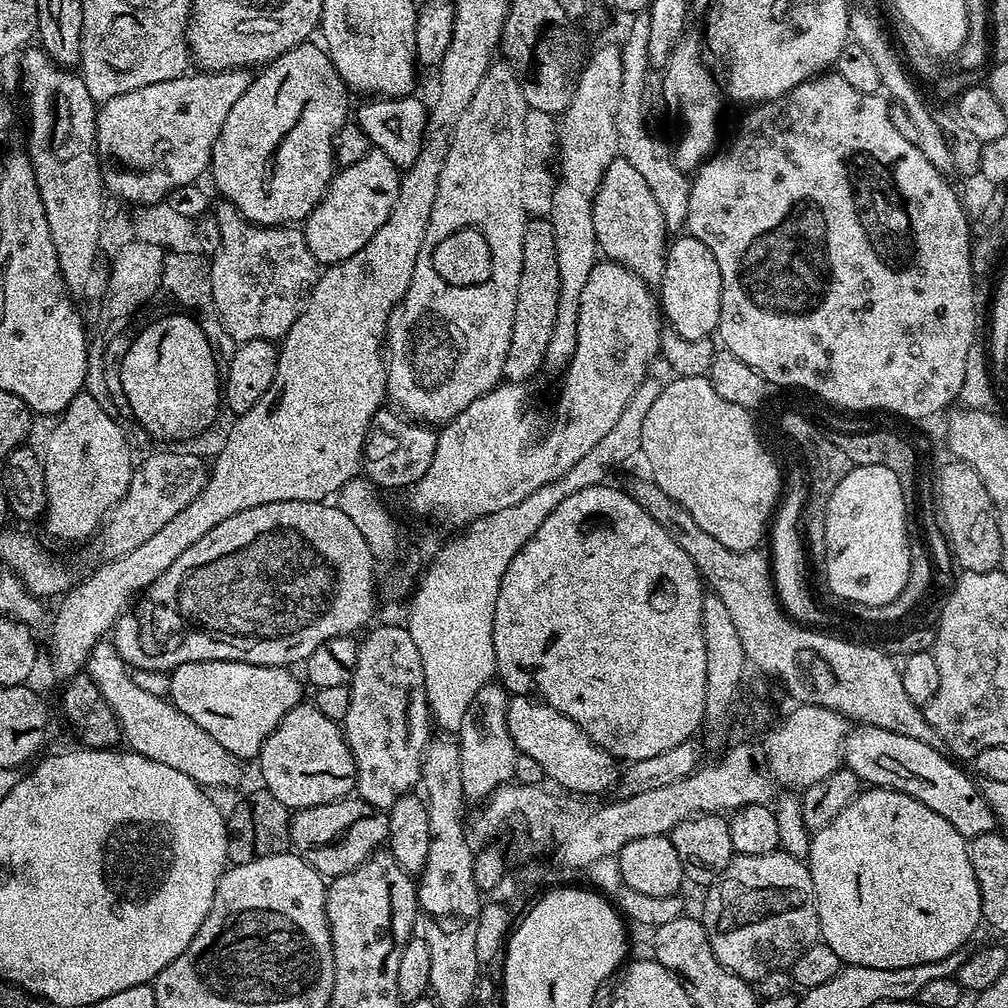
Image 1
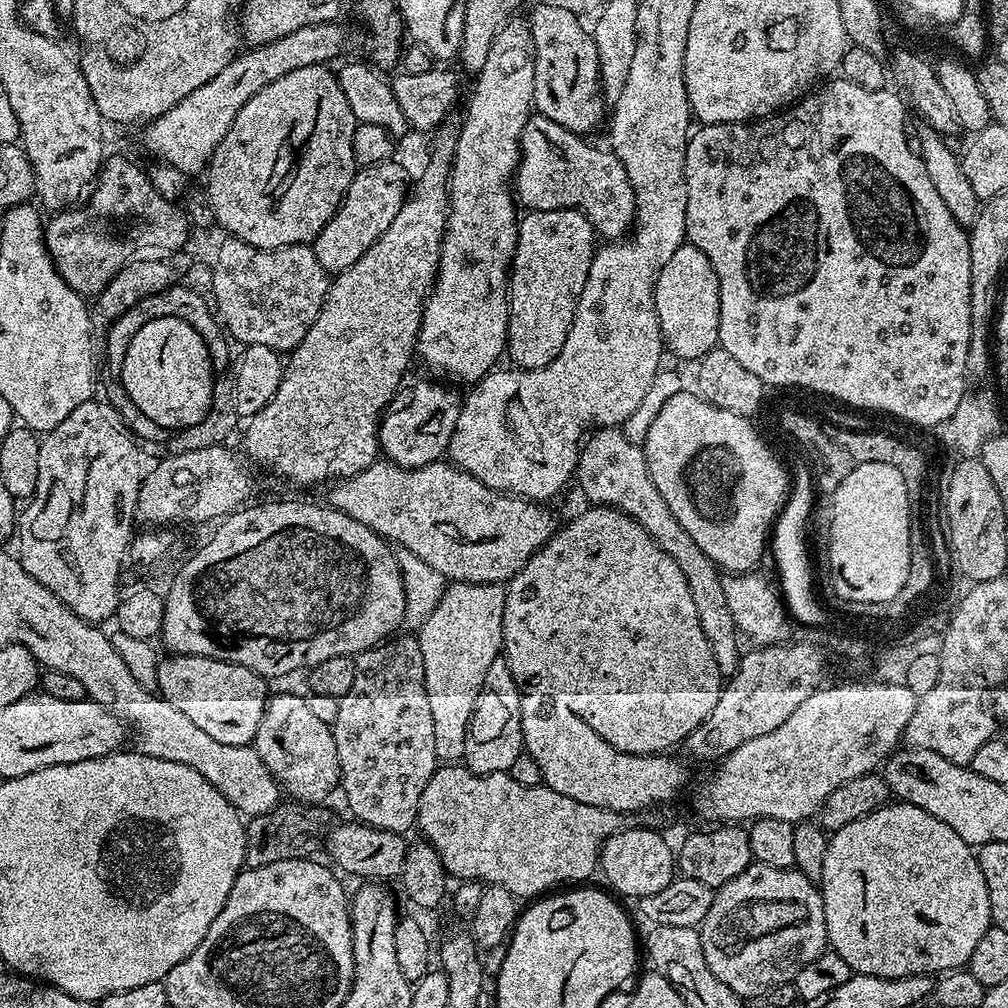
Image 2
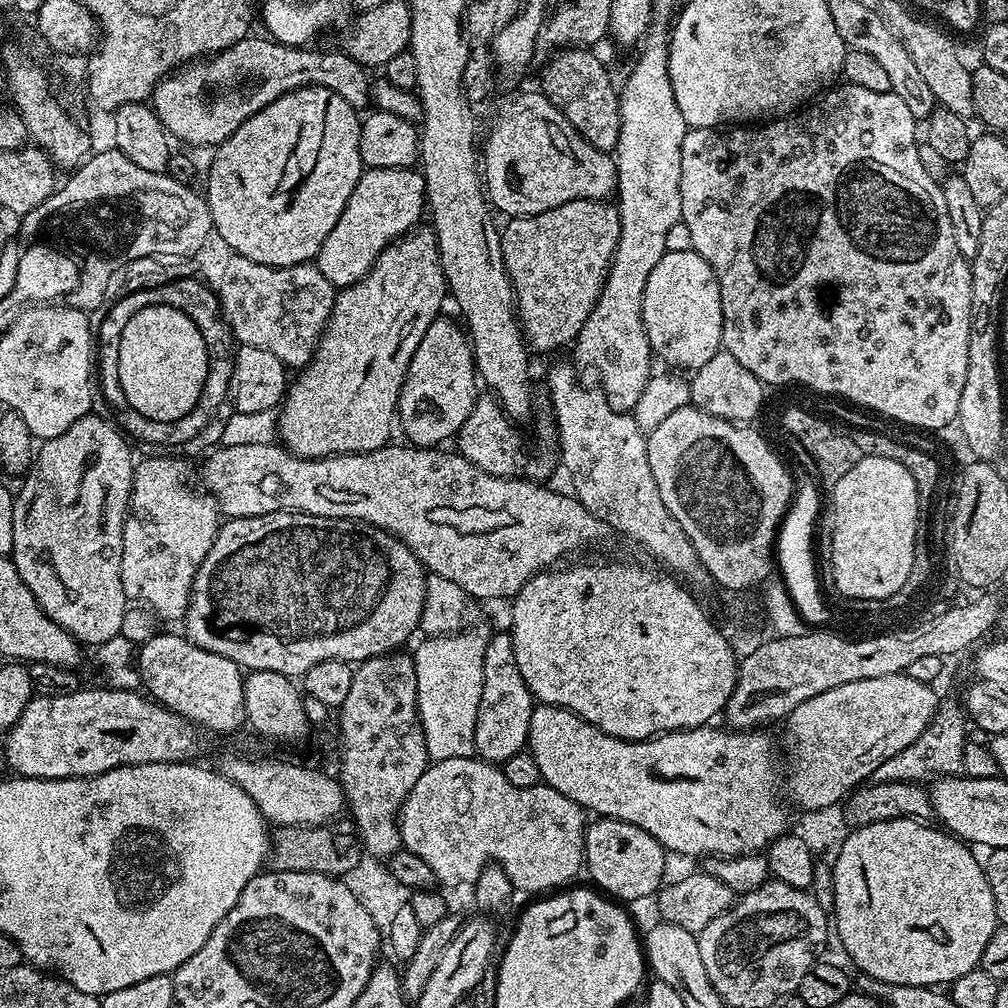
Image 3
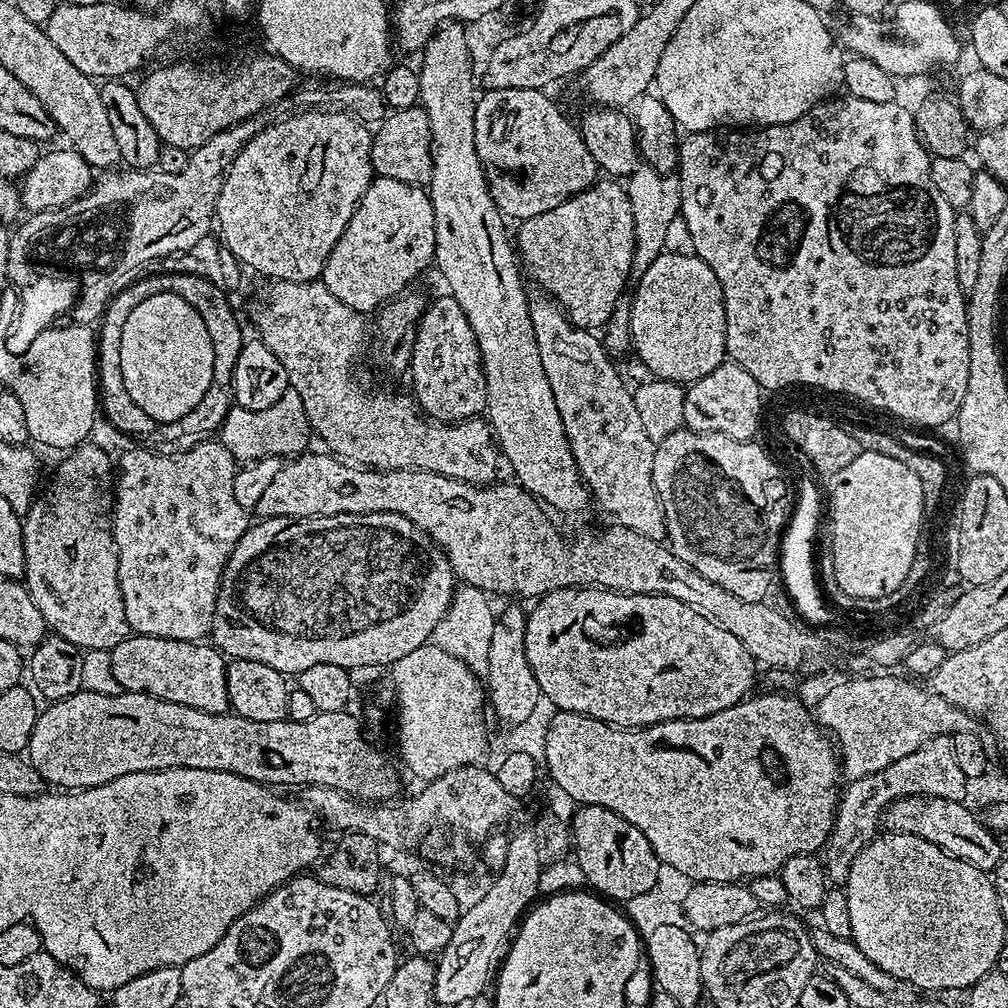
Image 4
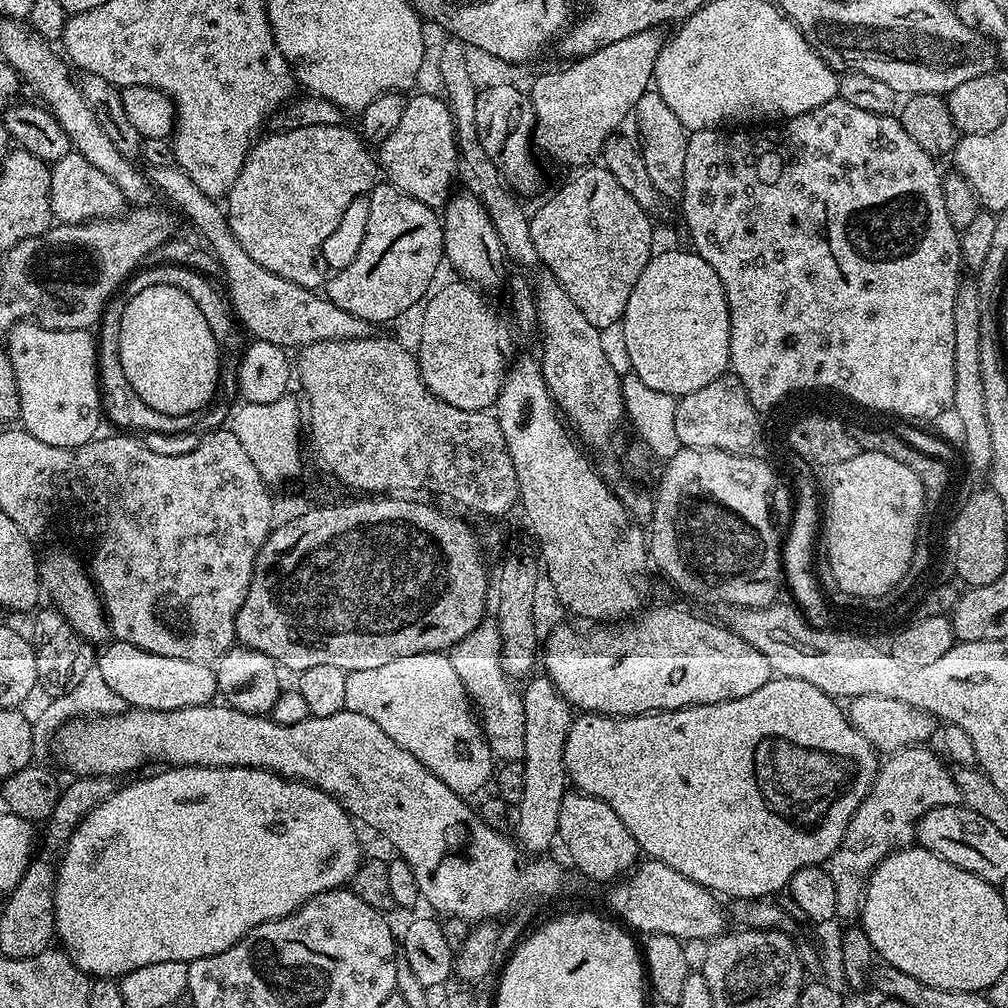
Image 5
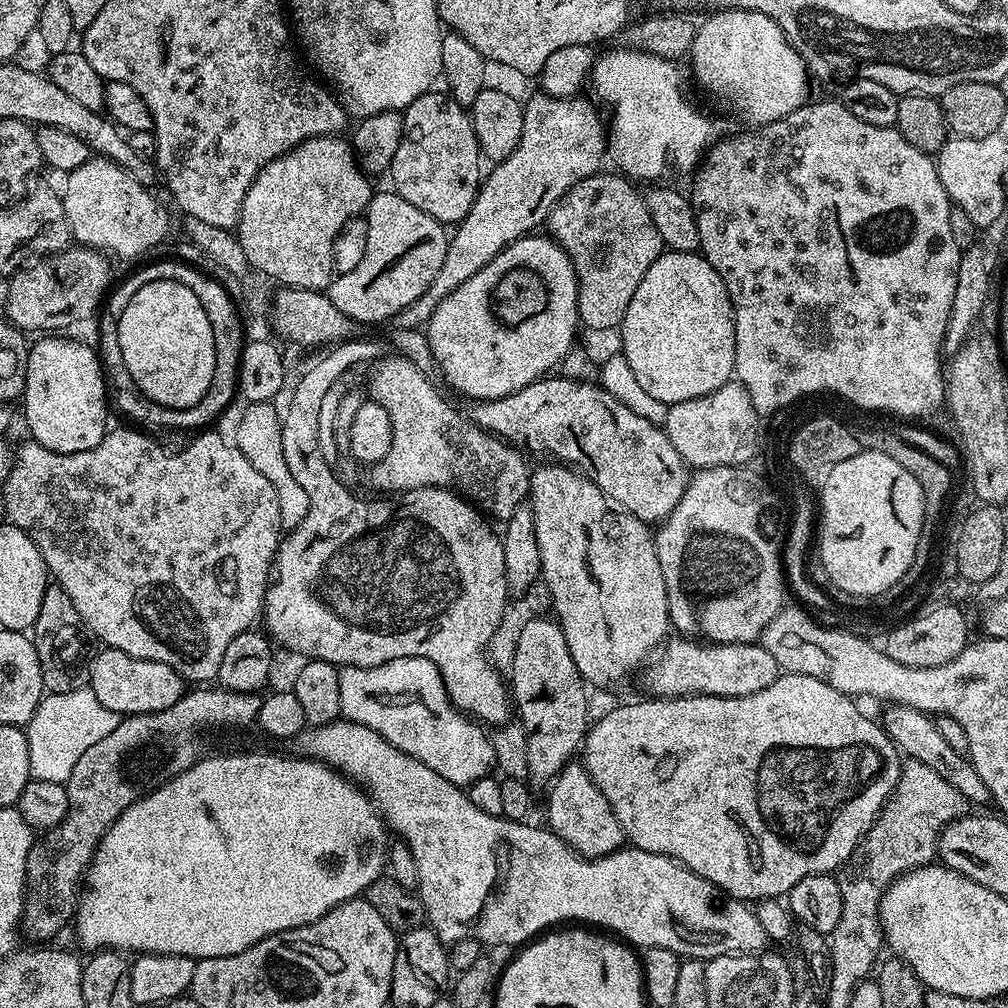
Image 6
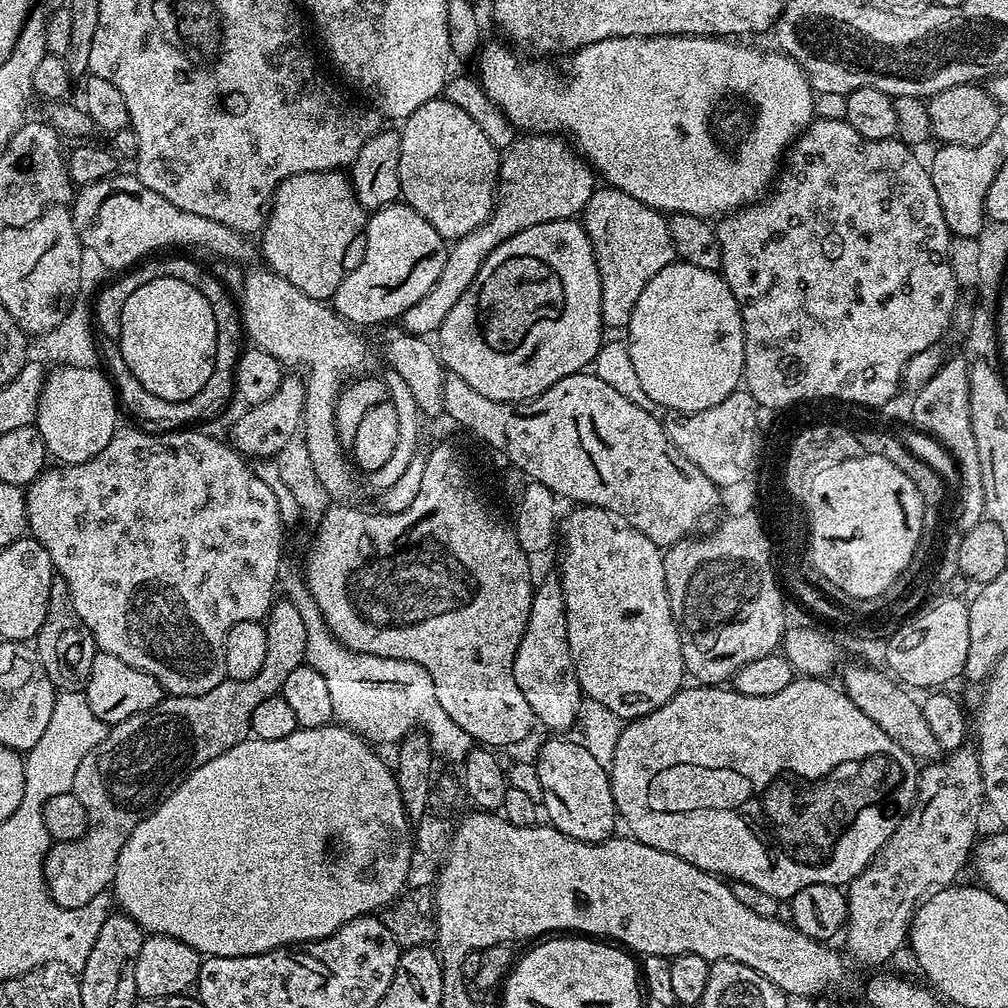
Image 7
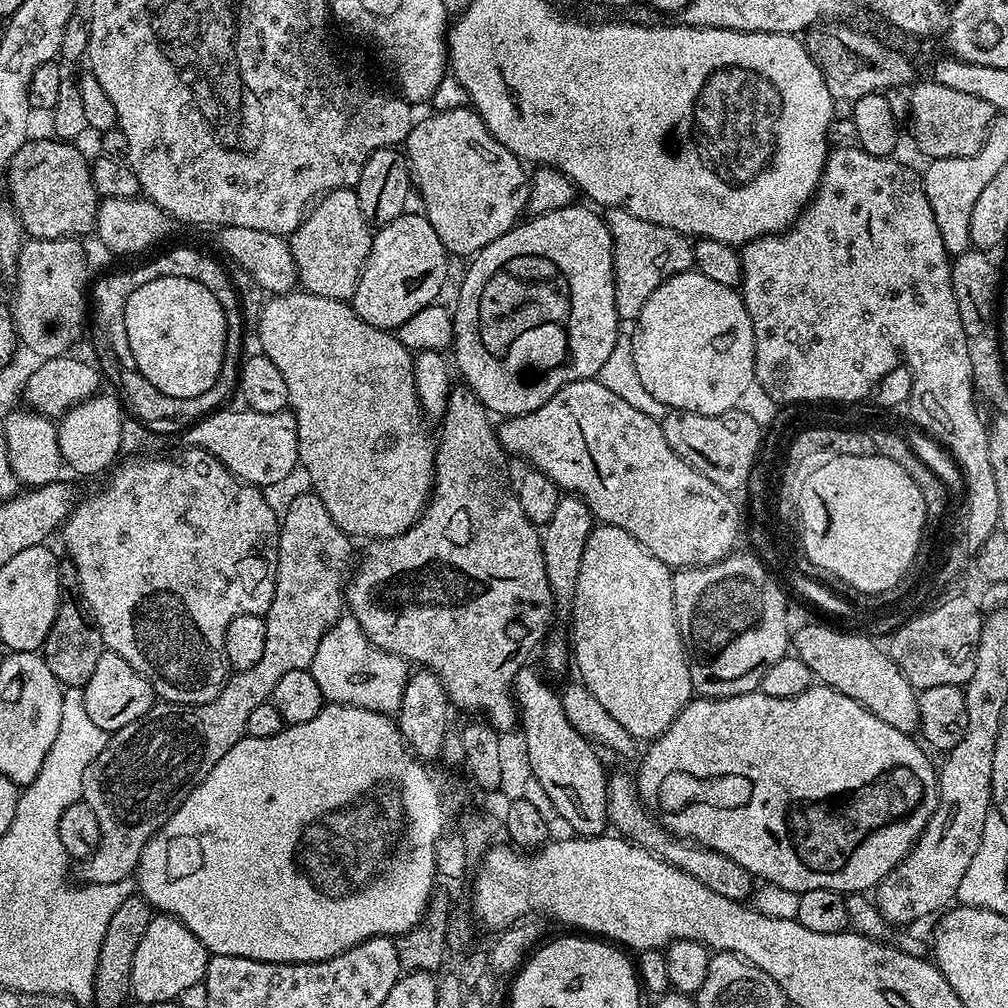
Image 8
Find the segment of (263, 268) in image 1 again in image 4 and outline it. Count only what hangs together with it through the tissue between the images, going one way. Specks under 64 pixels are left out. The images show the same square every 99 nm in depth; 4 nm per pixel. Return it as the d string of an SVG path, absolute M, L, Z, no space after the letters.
M323 279L307 280L306 282L290 282L289 280L274 280L265 283L265 288L257 294L252 300L252 320L256 323L258 331L258 339L266 346L270 346L270 350L274 350L274 354L278 354L278 362L282 362L282 366L286 366L286 374L288 375L288 387L293 388L302 398L302 405L305 407L306 418L309 420L311 431L318 437L325 449L329 453L335 454L339 459L345 462L351 462L357 466L365 468L374 468L382 472L393 472L398 468L414 468L418 472L433 472L434 474L442 474L449 476L455 480L466 481L467 484L491 484L497 479L496 471L499 470L500 464L502 468L502 453L498 447L498 441L492 435L492 426L484 418L473 418L470 420L457 420L455 422L445 422L443 420L433 420L431 416L424 415L420 411L420 405L407 391L404 392L387 392L384 388L371 388L368 384L360 384L360 376L356 373L356 359L364 352L364 343L368 340L368 332L370 336L370 328L364 325L366 320L365 313L356 312L350 306L346 306L346 302L342 302L338 298L334 298L334 294L330 294L330 290L324 285Z

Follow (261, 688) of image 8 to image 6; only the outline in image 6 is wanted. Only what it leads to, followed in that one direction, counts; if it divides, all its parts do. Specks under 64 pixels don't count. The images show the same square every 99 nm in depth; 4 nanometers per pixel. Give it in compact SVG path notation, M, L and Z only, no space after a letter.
M219 686L197 688L197 692L185 691L184 697L174 706L166 706L166 710L125 715L111 734L78 758L66 785L67 818L57 828L43 833L26 858L28 889L22 932L36 940L32 942L55 941L52 939L73 923L84 873L108 827L132 804L201 759L200 739L207 728L244 728L255 721L261 693L227 692Z

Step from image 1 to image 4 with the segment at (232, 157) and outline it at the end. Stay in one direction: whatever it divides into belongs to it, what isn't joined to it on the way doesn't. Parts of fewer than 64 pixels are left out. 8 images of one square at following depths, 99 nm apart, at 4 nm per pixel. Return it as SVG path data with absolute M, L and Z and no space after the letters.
M301 110L293 115L275 120L273 124L267 124L262 131L254 134L250 142L242 146L242 150L234 158L234 162L228 167L224 174L222 190L218 194L216 203L215 223L220 228L220 236L224 239L224 246L231 252L245 269L253 268L256 272L268 276L269 281L289 280L290 282L306 282L307 280L318 280L323 277L326 258L330 258L330 250L342 238L342 230L350 222L350 218L356 209L356 203L366 194L366 190L372 185L374 173L372 170L372 132L361 124L356 117L349 112L339 110Z

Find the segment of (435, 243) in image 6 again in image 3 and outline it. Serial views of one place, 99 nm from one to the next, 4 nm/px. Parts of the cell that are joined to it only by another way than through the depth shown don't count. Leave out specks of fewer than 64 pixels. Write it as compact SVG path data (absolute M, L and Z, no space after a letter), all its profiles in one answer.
M369 168L361 172L342 218L334 222L334 230L326 234L320 253L315 258L315 266L326 274L333 288L348 288L361 280L374 266L374 262L393 240L421 223L420 215L425 215L424 173L411 168Z

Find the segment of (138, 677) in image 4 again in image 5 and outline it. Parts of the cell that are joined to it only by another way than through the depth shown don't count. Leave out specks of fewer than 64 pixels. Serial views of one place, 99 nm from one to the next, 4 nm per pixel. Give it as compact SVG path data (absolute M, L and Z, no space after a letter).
M113 639L104 650L98 656L102 678L106 678L106 686L110 686L128 708L165 712L211 704L217 699L216 670L211 663L190 662L190 658L166 658L117 639Z

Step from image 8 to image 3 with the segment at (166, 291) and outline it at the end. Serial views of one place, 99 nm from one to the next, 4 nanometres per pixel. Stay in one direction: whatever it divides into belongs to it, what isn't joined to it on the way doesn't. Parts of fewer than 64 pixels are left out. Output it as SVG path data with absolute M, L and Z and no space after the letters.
M168 305L140 310L122 330L118 349L119 381L129 409L158 422L180 419L194 409L207 374L206 345L182 310Z

